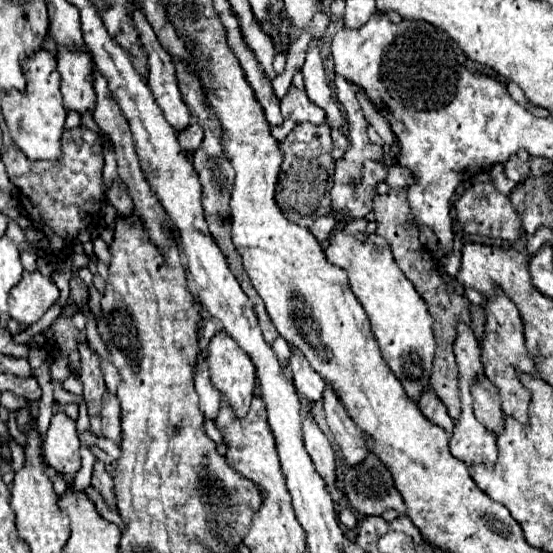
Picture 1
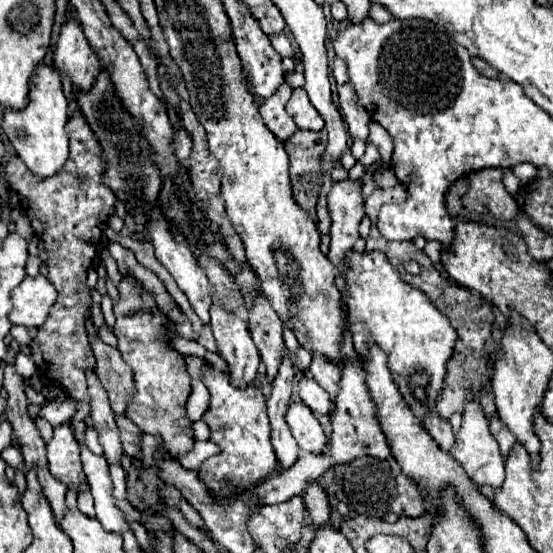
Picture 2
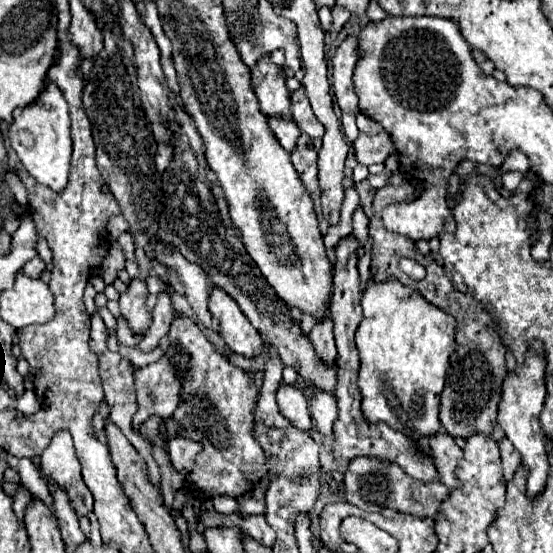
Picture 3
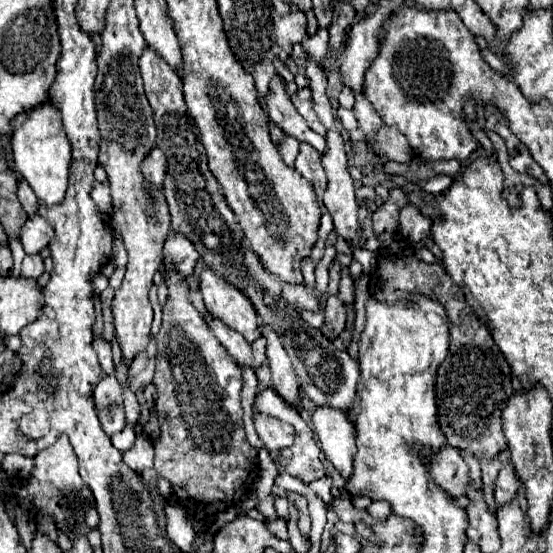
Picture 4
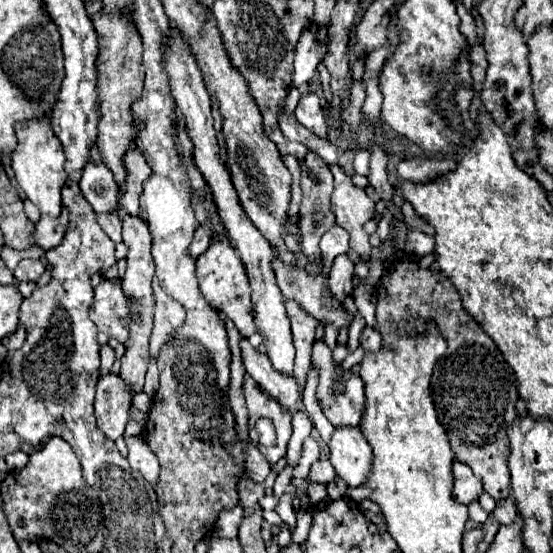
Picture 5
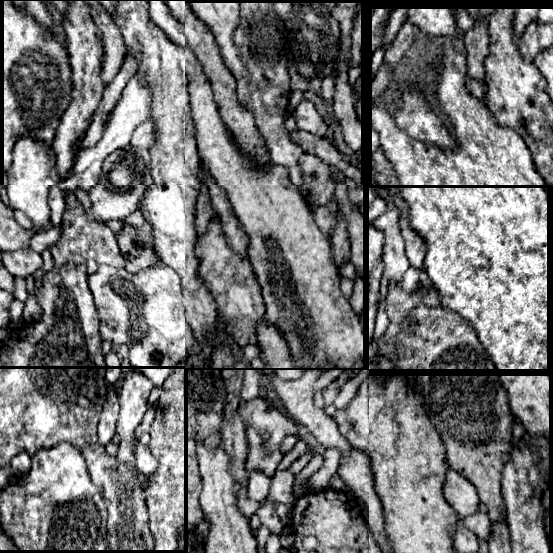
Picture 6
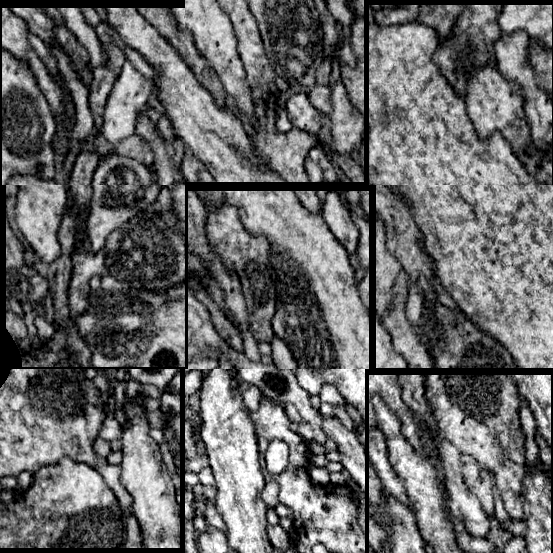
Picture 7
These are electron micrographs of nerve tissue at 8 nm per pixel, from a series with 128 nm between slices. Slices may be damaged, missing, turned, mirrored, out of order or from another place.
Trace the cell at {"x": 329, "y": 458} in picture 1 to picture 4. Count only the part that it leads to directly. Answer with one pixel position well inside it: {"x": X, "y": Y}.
{"x": 283, "y": 376}

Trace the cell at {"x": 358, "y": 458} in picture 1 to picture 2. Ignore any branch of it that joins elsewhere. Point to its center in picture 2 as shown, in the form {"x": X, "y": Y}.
{"x": 323, "y": 371}

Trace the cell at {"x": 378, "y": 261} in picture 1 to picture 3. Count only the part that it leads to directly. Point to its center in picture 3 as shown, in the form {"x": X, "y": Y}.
{"x": 403, "y": 339}

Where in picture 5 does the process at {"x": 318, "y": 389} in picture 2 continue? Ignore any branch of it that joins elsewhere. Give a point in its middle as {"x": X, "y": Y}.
{"x": 350, "y": 453}

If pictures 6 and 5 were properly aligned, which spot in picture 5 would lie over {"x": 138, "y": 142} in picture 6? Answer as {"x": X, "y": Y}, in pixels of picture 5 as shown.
{"x": 137, "y": 138}

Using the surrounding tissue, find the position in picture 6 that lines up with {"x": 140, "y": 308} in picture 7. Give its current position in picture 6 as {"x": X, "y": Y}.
{"x": 135, "y": 299}

